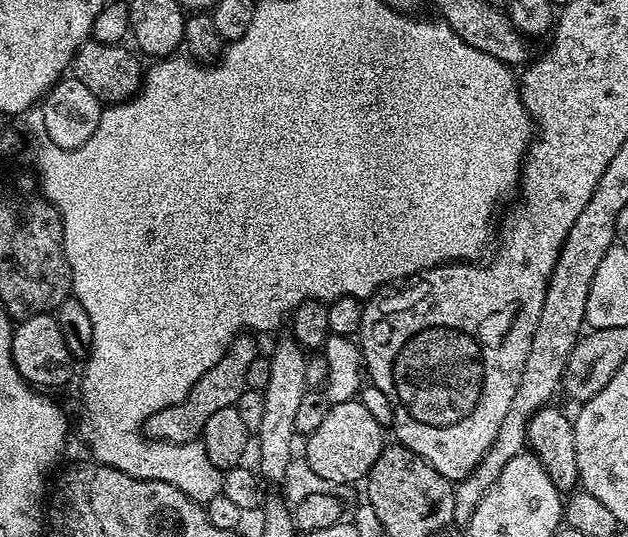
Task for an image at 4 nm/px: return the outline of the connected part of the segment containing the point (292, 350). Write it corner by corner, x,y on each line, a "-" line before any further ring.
286,337
280,340
269,354
270,361
270,383
262,391
265,399
263,408
262,425
254,433
260,440
260,465
258,473
265,482
283,482
286,467
293,461
292,437
297,436
294,427
294,418
298,415
298,406
302,404
308,385
308,363
307,354
295,341
295,338

